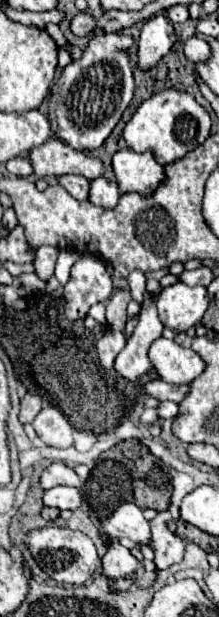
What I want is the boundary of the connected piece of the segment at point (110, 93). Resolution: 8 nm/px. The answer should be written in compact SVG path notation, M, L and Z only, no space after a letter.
M94 33L82 59L64 67L50 99L50 121L58 139L74 149L96 149L106 141L134 95L130 47L134 47L134 39L128 35Z

